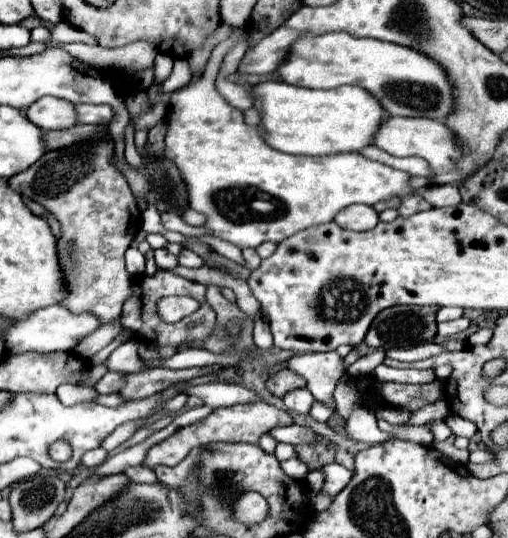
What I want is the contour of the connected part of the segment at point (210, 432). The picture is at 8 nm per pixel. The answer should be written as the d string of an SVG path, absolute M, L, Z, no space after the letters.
M263 401L215 409L205 419L177 429L165 441L153 445L149 449L145 461L143 461L143 467L149 467L149 469L155 469L157 465L175 467L177 463L181 463L189 455L191 449L207 447L209 443L217 443L217 441L223 441L223 443L257 443L261 439L261 435L267 435L271 429L285 427L285 425L291 425L291 423L293 423L293 419L291 419L291 415L287 411L281 411L281 409L277 409L273 405L267 405Z

